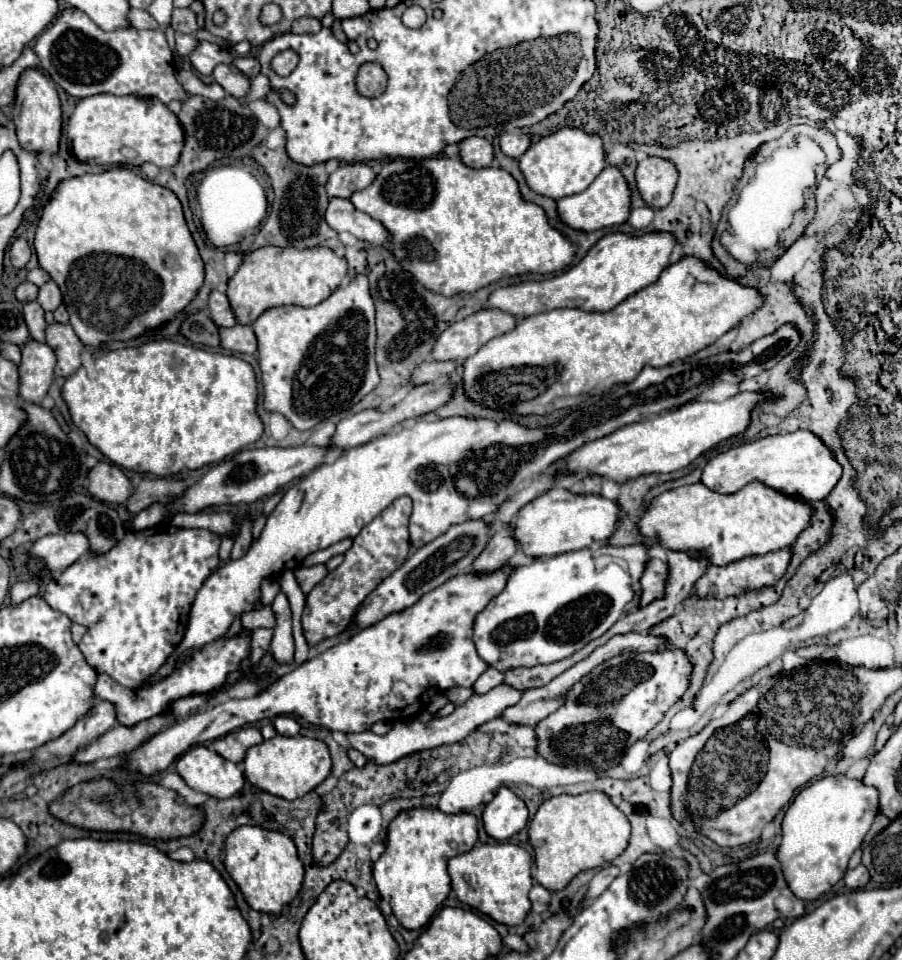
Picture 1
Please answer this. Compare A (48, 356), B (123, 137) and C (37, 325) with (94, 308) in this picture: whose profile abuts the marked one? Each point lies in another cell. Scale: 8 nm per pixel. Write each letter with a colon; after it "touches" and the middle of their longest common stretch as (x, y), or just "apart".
A: apart
B: touches (126, 166)
C: apart

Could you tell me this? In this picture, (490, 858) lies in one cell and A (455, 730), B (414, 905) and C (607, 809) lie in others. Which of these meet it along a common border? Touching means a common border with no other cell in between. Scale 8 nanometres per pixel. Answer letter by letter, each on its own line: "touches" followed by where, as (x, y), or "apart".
A: apart
B: touches (447, 864)
C: touches (533, 869)

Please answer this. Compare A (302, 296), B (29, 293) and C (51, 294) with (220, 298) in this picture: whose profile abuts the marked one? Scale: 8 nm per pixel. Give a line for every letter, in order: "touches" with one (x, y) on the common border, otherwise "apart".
A: touches (231, 306)
B: apart
C: apart

